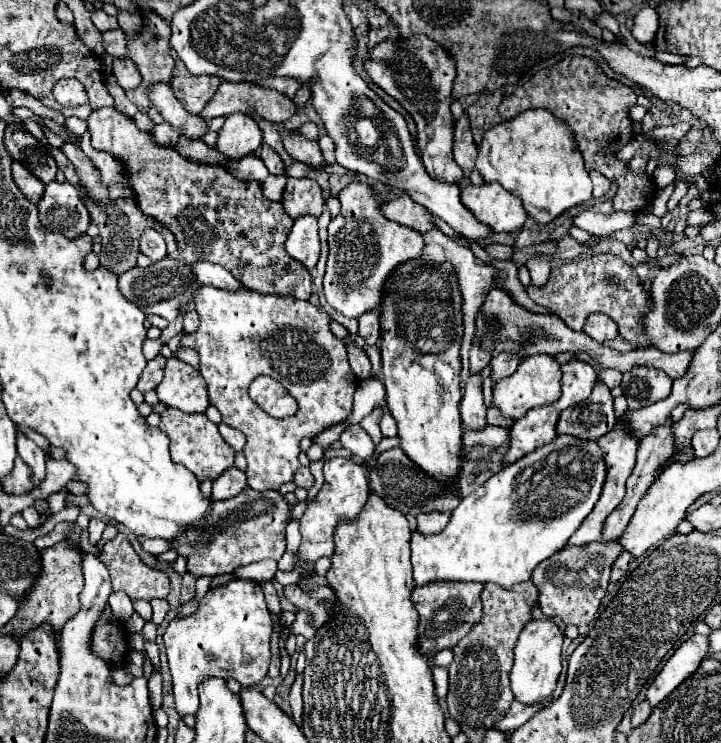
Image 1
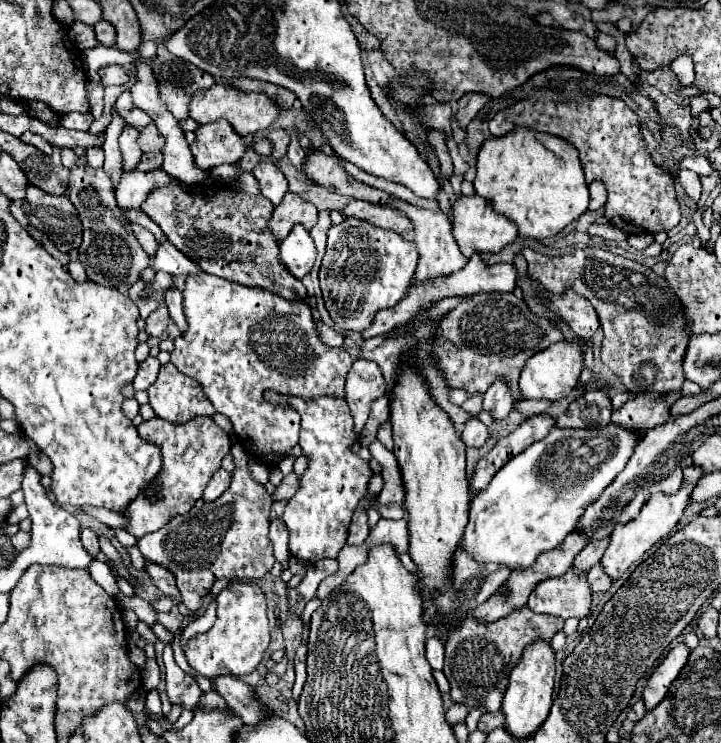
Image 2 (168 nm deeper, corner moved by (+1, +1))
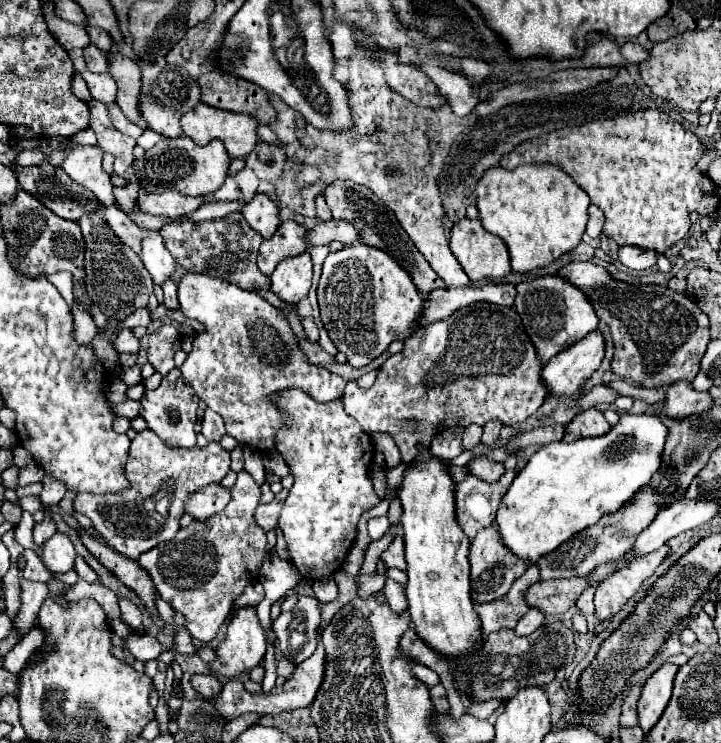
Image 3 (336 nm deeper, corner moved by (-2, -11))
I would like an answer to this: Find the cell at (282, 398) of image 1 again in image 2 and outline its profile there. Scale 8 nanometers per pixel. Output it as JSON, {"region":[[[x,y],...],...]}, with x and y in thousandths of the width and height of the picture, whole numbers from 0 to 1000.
{"region":[[[448,533],[423,541],[412,536],[412,552],[417,560],[415,600],[420,611],[429,614],[429,630],[417,641],[415,662],[401,673],[393,689],[393,703],[401,713],[404,746],[423,756],[440,756],[445,751],[467,751],[470,740],[481,732],[487,694],[506,668],[517,635],[506,619],[484,606],[492,595],[492,584],[479,538]]]}

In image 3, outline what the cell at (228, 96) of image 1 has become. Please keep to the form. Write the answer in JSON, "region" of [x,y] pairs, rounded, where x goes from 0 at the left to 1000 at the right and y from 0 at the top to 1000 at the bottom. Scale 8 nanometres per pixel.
{"region":[[[275,140],[264,151],[258,151],[250,159],[250,170],[252,170],[252,180],[277,197],[288,194],[291,188],[308,188],[319,213],[344,210],[358,191],[358,180],[355,180],[358,170],[350,156],[338,156],[338,153],[327,153],[327,151],[305,151],[300,145],[288,145],[288,140]]]}

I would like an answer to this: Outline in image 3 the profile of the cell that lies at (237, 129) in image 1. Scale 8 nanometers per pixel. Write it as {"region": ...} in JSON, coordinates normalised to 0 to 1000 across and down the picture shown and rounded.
{"region":[[[250,183],[241,188],[225,188],[211,202],[202,202],[200,213],[183,218],[180,234],[205,261],[222,261],[239,253],[255,264],[286,264],[308,250],[316,237],[316,223],[319,213],[305,188],[294,188],[288,197],[272,197],[264,186]]]}

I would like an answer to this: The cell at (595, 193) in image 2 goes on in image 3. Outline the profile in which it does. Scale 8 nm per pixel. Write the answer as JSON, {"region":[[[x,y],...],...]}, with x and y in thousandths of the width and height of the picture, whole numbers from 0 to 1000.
{"region":[[[818,275],[816,288],[818,288],[818,296],[816,296],[813,315],[816,315],[818,320],[829,320],[832,312],[835,312],[835,304],[838,304],[838,288],[835,288],[832,280],[827,280],[824,275]]]}

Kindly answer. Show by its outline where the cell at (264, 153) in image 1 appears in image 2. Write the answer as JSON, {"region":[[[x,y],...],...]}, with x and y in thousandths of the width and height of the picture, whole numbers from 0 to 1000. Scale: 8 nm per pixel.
{"region":[[[365,215],[359,223],[351,226],[351,234],[354,234],[354,240],[362,248],[362,261],[368,266],[373,266],[379,272],[379,277],[384,277],[390,272],[393,261],[401,253],[398,242],[395,242],[395,237],[390,231],[390,226],[381,218]]]}

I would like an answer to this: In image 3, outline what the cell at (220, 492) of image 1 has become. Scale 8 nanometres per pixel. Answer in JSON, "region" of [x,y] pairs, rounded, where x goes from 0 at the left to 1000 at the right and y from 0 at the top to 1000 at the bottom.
{"region":[[[288,651],[288,657],[277,657],[277,662],[269,662],[266,670],[261,670],[255,686],[272,700],[286,700],[308,689],[316,676],[319,676],[319,659],[308,657],[305,651]]]}

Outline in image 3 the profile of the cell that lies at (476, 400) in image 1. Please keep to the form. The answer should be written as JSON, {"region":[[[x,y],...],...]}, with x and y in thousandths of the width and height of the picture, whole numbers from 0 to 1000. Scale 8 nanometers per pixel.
{"region":[[[660,616],[655,622],[655,638],[671,649],[688,649],[693,646],[693,641],[699,638],[699,627],[696,624],[685,624],[674,616]]]}

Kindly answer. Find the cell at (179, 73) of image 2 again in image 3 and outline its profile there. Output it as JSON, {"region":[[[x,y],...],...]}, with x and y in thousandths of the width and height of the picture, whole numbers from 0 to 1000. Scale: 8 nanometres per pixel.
{"region":[[[208,86],[197,92],[197,118],[194,118],[194,153],[202,164],[205,175],[225,180],[230,186],[252,183],[252,172],[247,167],[250,156],[266,148],[277,137],[277,118],[272,108],[250,89],[219,89]]]}

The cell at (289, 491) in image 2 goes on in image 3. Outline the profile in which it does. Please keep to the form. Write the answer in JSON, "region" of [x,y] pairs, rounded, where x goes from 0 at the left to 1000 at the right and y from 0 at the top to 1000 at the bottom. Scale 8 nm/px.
{"region":[[[386,673],[374,676],[372,681],[358,681],[352,689],[355,705],[361,705],[361,711],[366,711],[366,716],[374,716],[386,705],[386,694],[388,694],[391,681],[394,681],[394,676],[386,676]]]}

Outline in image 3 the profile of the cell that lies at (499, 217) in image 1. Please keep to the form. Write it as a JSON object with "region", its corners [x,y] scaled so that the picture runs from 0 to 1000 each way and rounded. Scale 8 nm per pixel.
{"region":[[[638,296],[630,301],[627,307],[627,320],[624,320],[624,336],[632,345],[632,350],[638,353],[641,363],[649,369],[649,374],[655,380],[663,380],[669,374],[696,374],[705,371],[707,355],[705,355],[705,336],[702,328],[691,320],[682,318],[680,312],[674,312],[666,301],[666,296]]]}

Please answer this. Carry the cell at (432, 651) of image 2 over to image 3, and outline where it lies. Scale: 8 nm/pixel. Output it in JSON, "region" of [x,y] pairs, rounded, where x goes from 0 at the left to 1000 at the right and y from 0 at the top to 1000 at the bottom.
{"region":[[[574,894],[571,896],[571,907],[585,918],[585,921],[591,921],[591,923],[602,923],[602,921],[610,921],[610,910],[605,907],[605,904],[599,904],[599,902],[594,902],[594,899],[588,899],[588,896],[580,896],[580,894]]]}

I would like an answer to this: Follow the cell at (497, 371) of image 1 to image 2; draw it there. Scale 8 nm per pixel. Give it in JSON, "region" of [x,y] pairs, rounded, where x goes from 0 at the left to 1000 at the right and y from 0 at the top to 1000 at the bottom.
{"region":[[[687,511],[670,533],[670,552],[681,555],[687,565],[703,563],[703,557],[712,552],[712,544],[714,538],[709,536],[706,517],[700,517],[700,511]]]}

